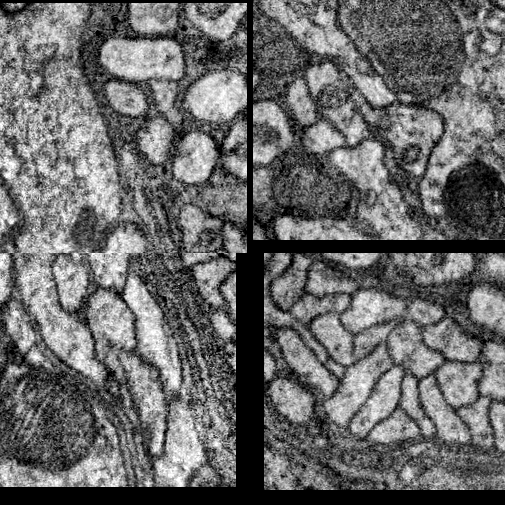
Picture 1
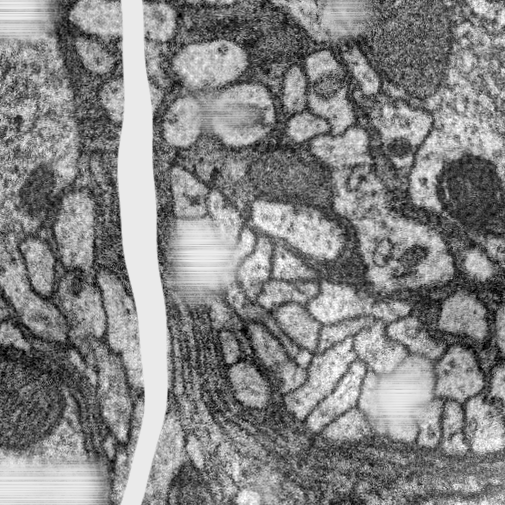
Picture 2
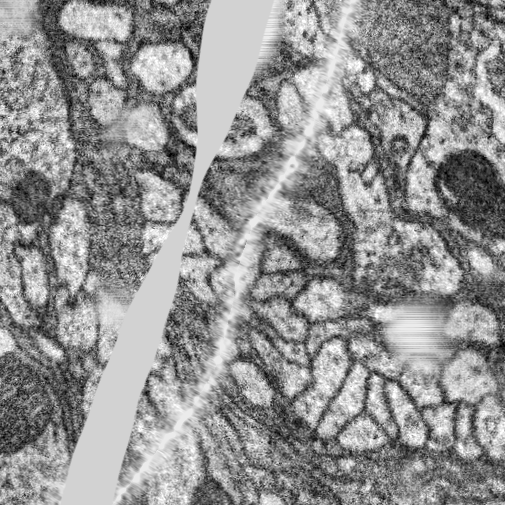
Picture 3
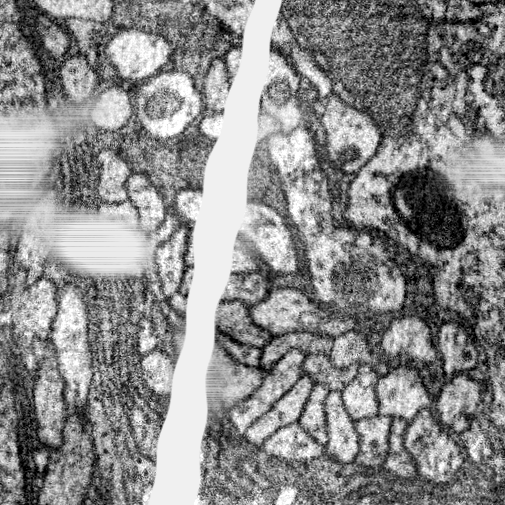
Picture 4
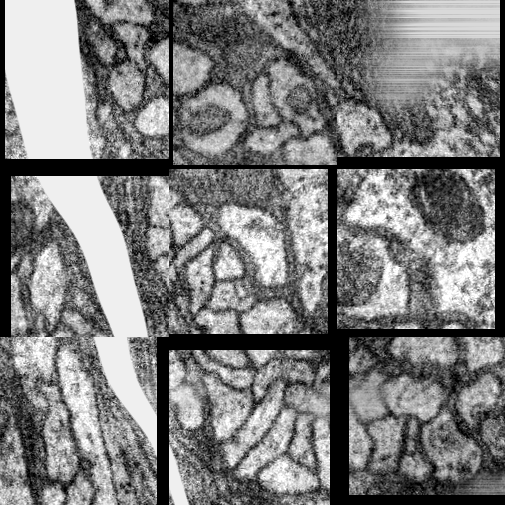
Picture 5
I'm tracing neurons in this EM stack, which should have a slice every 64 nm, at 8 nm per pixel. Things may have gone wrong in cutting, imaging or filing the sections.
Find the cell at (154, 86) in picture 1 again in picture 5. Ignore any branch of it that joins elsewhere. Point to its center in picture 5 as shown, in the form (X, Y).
(135, 40)

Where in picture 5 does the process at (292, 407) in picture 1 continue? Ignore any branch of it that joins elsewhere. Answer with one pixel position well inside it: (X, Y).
(189, 409)

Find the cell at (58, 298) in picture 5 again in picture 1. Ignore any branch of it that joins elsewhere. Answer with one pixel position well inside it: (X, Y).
(108, 253)

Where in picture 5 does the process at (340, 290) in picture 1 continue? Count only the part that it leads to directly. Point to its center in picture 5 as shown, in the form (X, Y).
(227, 265)

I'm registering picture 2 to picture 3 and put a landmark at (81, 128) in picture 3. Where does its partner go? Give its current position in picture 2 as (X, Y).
(86, 125)

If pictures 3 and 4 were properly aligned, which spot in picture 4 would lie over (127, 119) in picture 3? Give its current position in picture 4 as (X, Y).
(102, 99)

